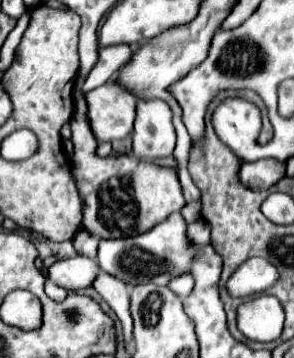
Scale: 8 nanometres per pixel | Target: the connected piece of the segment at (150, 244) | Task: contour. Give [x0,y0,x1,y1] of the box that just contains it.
[99,213,193,285]

